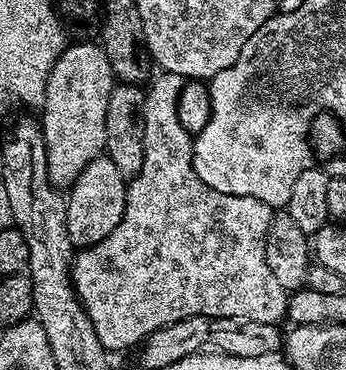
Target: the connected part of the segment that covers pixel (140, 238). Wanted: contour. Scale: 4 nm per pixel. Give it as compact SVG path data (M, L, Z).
M162 71L159 79L155 78L146 91L146 101L142 104L142 124L144 125L144 165L136 178L129 180L126 189L126 208L124 217L112 233L91 247L81 248L75 254L72 264L72 282L74 291L81 301L83 309L88 313L92 325L96 329L96 337L100 337L100 345L107 352L126 351L129 347L137 348L142 340L147 339L153 331L161 327L172 325L181 319L193 315L207 315L208 317L248 317L248 321L264 321L265 323L281 324L288 315L288 292L272 277L272 269L268 269L266 260L266 234L270 228L272 209L264 201L256 197L240 197L239 195L225 195L200 181L194 172L194 144L191 132L184 129L178 120L178 98L182 92L184 82L181 75L171 71Z

